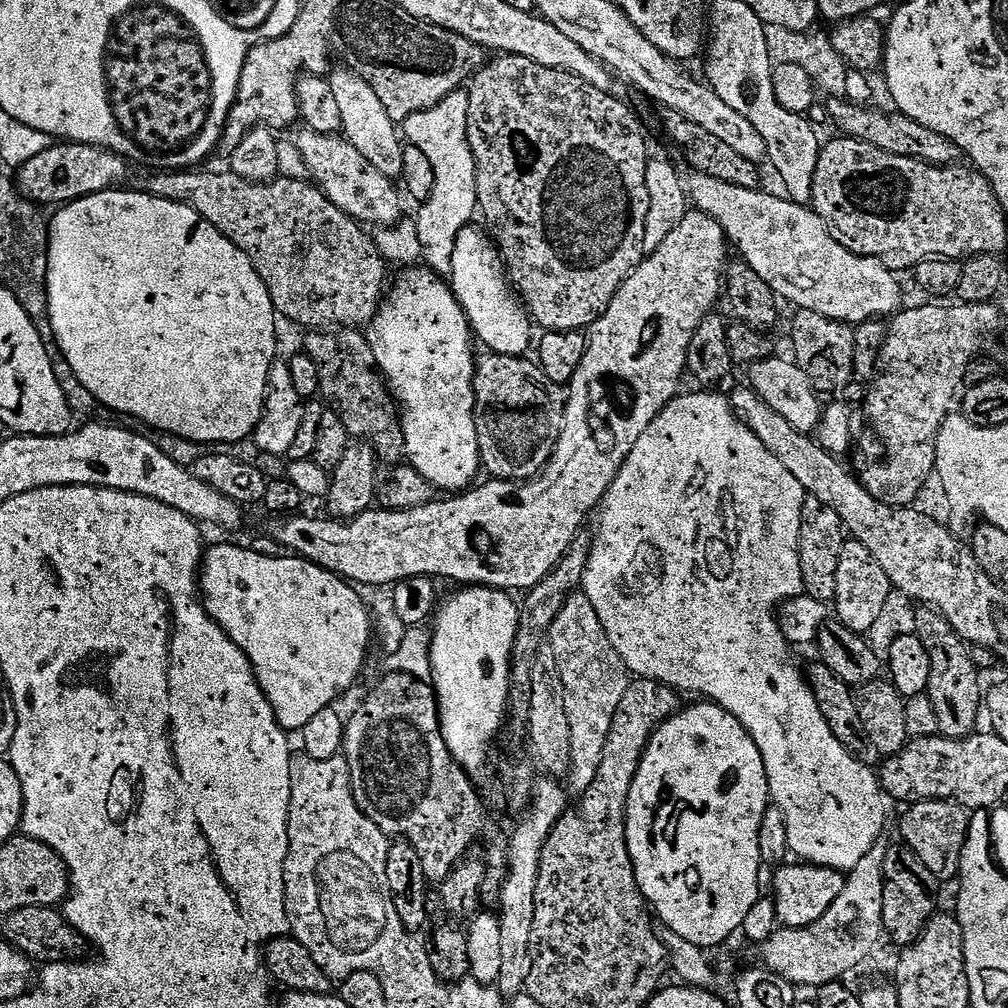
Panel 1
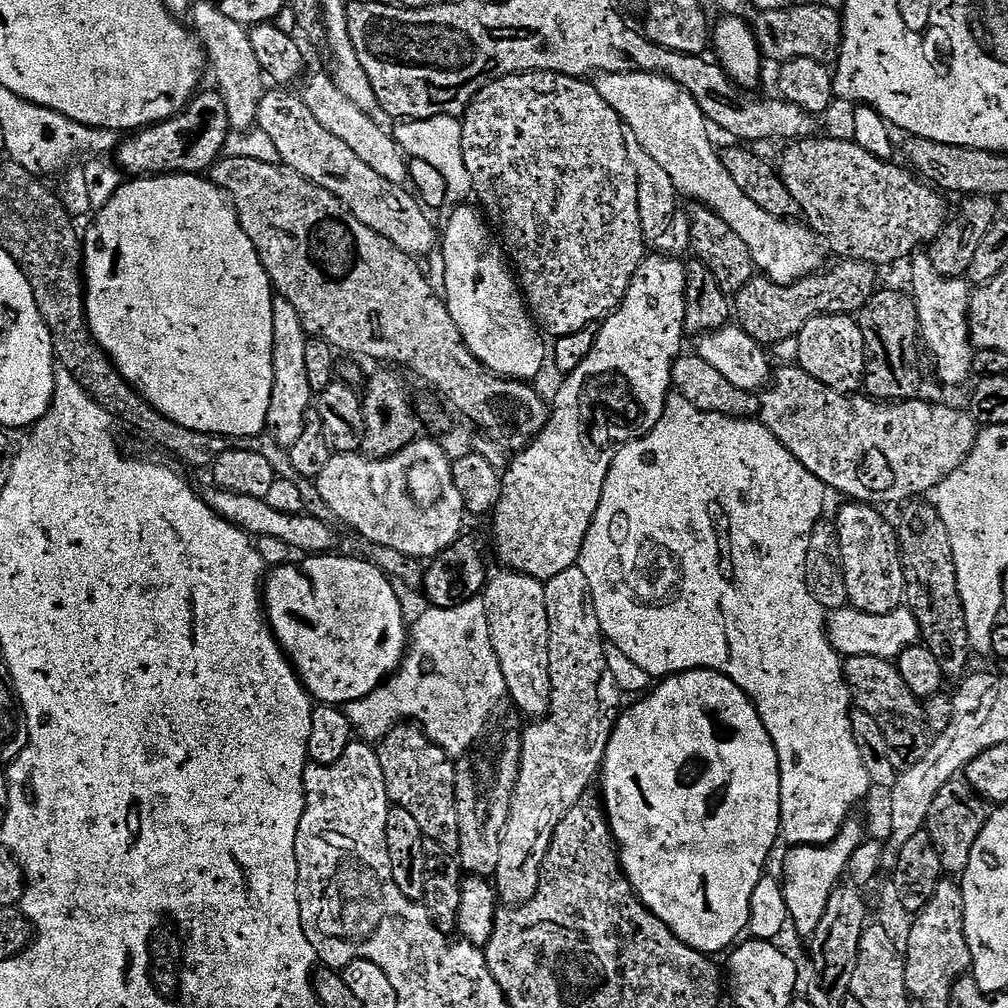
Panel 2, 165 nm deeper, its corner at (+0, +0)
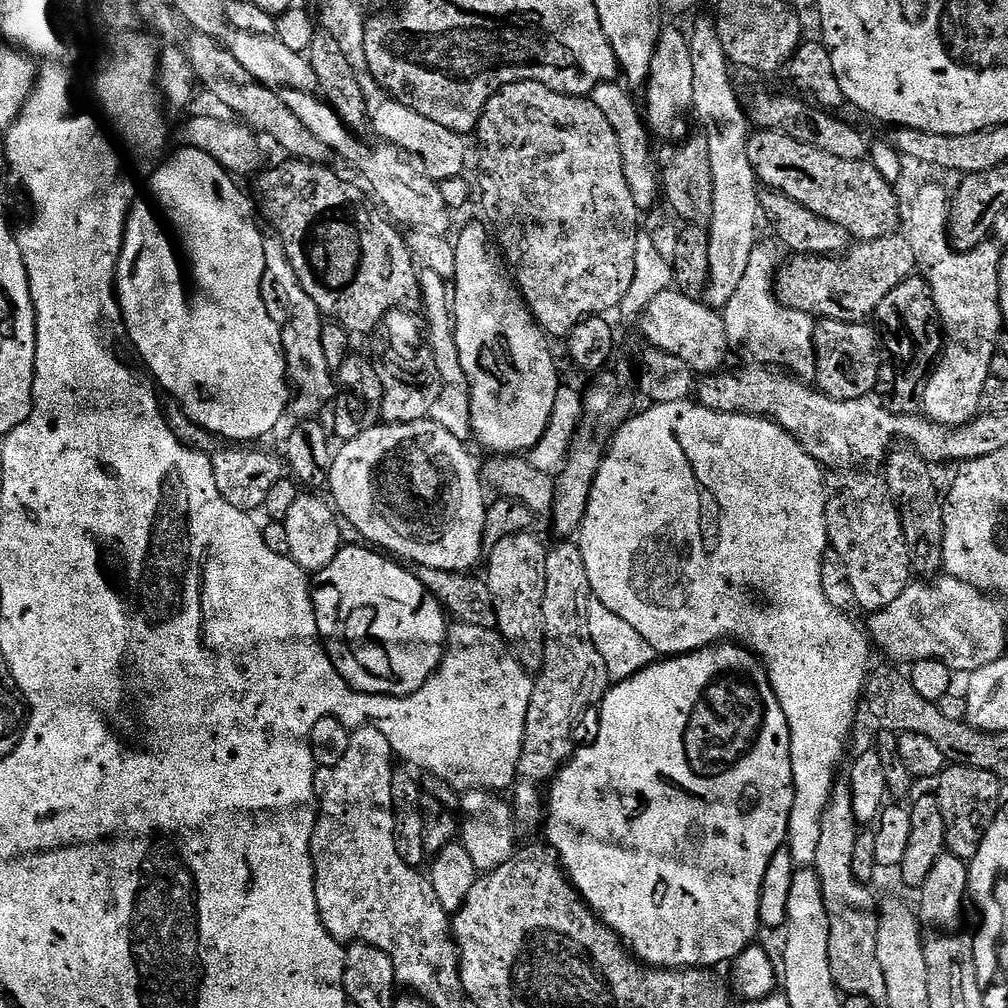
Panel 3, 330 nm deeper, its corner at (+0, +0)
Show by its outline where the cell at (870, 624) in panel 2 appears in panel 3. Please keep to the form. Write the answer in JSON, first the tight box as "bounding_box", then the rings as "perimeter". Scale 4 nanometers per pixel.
{"bounding_box":[866,574,1005,674],"perimeter":[[[947,574],[933,579],[931,583],[916,583],[909,583],[906,591],[898,594],[898,598],[890,602],[890,606],[886,606],[881,612],[871,613],[869,620],[872,621],[869,622],[868,628],[866,627],[871,643],[875,647],[877,644],[892,659],[889,661],[940,660],[943,664],[947,664],[953,673],[971,674],[982,666],[990,666],[990,662],[1001,659],[1005,655],[1004,612],[1000,609],[999,599]]]}

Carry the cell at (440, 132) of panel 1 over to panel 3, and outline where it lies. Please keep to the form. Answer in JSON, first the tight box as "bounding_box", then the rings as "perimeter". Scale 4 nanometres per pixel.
{"bounding_box":[370,98,466,182],"perimeter":[[[391,98],[387,99],[380,109],[372,113],[370,124],[373,133],[376,132],[379,135],[377,137],[385,143],[390,143],[409,155],[418,155],[423,162],[421,165],[425,175],[437,182],[448,177],[456,177],[465,171],[463,168],[466,152],[461,141],[463,139],[457,133],[447,130],[444,126],[439,126],[438,123],[428,118],[423,118],[416,111],[402,106],[401,103]]]}

